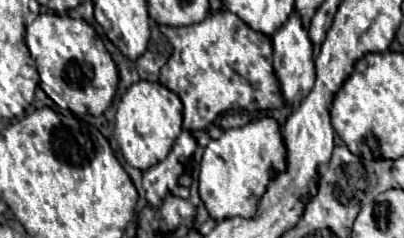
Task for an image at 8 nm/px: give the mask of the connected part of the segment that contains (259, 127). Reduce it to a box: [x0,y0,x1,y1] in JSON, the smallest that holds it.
[199,117,285,219]

